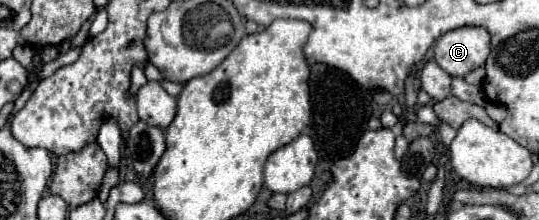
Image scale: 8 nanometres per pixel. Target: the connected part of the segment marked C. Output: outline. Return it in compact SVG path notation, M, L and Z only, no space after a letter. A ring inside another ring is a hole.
M460 27L444 33L434 45L434 61L450 75L464 77L484 65L490 35L482 27Z

